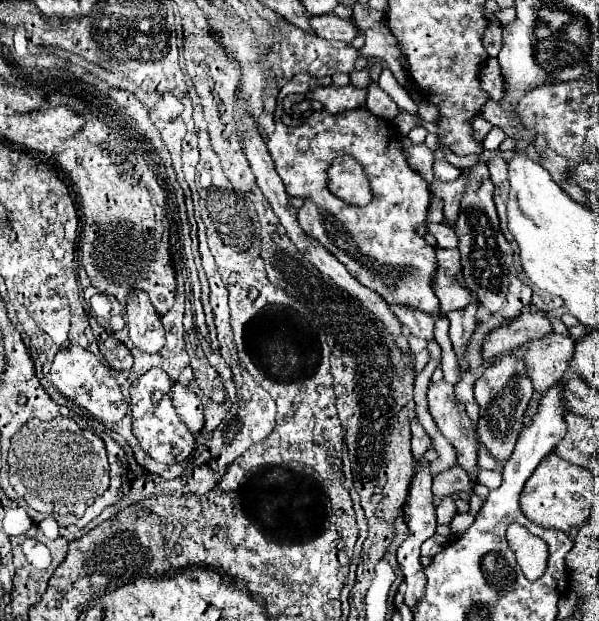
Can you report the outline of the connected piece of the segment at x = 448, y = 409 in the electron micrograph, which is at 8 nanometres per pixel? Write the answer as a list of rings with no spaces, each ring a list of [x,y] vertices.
[[[445,380],[431,382],[427,390],[427,404],[439,432],[455,446],[457,464],[475,478],[479,472],[475,428],[465,414],[465,404],[455,398],[453,384]]]

